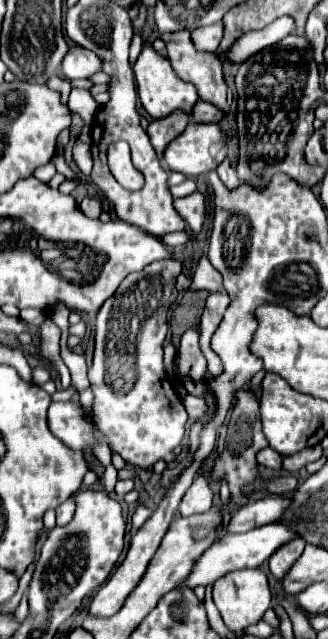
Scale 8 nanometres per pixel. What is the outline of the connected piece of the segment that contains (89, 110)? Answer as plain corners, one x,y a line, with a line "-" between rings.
71,90
71,96
69,96
69,110
77,116
83,118
85,124
91,124
95,112
97,112
97,102
91,98
89,92
83,92
83,90

